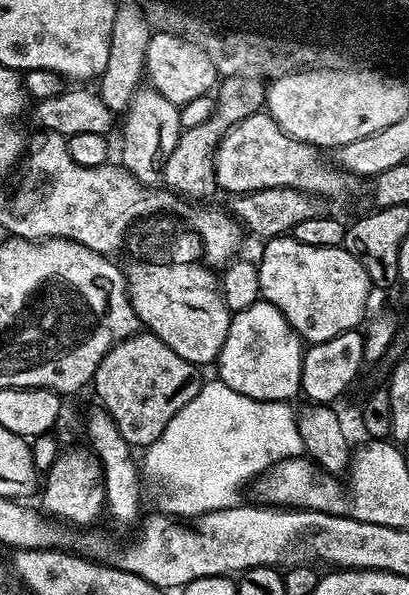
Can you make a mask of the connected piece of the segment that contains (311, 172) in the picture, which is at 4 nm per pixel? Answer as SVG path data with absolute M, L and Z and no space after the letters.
M247 115L220 138L216 147L216 186L221 192L232 191L233 196L244 195L247 191L293 187L311 195L334 199L347 189L350 179L339 169L323 167L320 155L311 143L289 137L271 115Z

